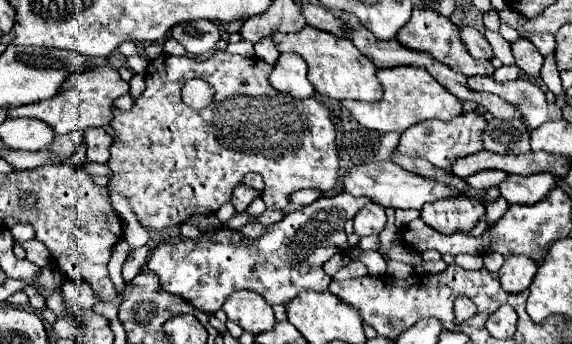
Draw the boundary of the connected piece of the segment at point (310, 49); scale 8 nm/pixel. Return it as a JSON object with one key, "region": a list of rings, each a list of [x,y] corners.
{"region":[[[305,26],[301,32],[295,34],[273,34],[275,46],[279,52],[293,52],[299,54],[309,64],[309,82],[313,84],[315,92],[321,96],[329,96],[335,100],[365,100],[377,102],[381,100],[381,82],[377,80],[377,66],[363,56],[351,40],[333,36],[329,32],[321,32],[317,28]]]}

